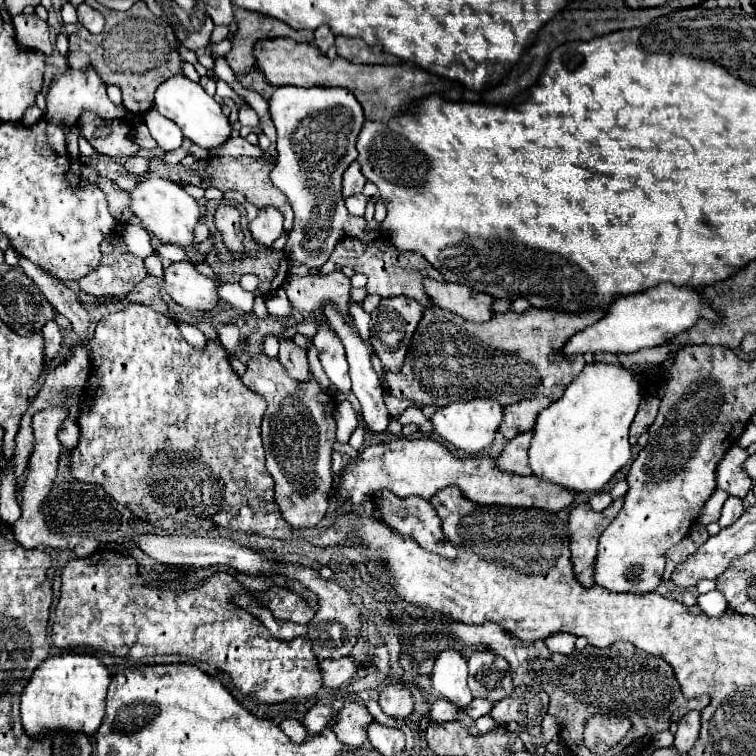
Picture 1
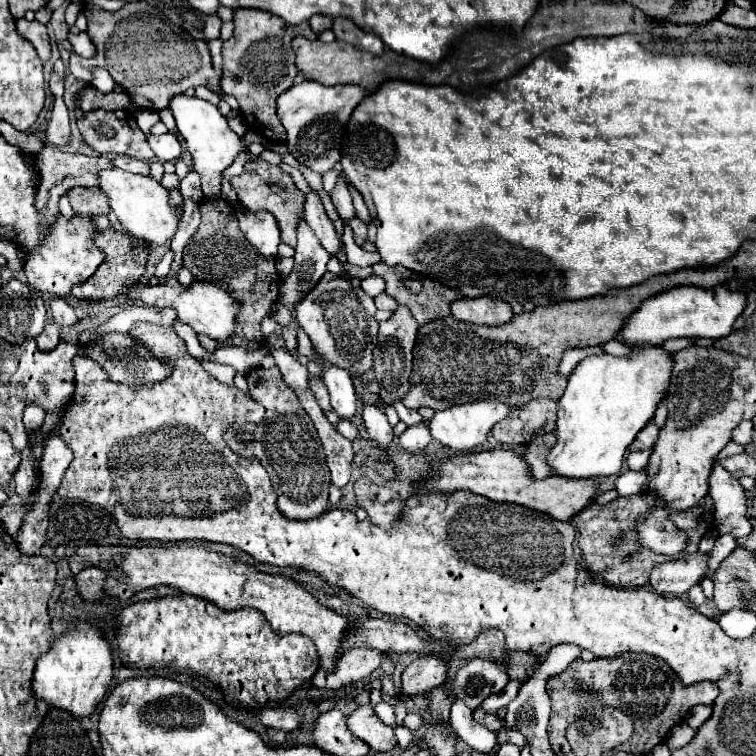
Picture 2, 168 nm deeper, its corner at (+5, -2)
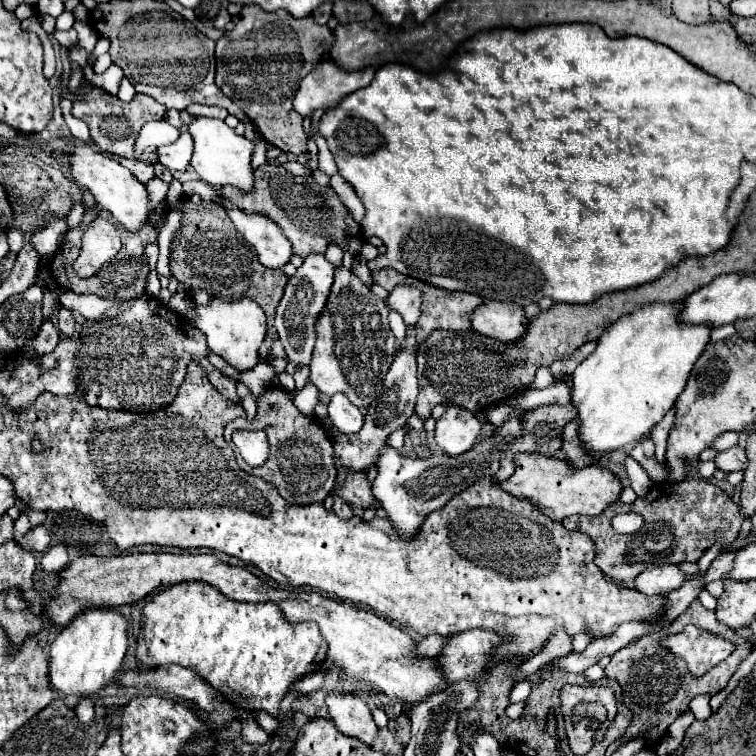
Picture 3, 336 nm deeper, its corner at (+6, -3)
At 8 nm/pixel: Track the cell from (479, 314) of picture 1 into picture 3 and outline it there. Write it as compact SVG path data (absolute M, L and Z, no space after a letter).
M486 301L472 315L472 327L480 335L486 335L502 345L520 341L528 329L528 319L524 309L516 303Z

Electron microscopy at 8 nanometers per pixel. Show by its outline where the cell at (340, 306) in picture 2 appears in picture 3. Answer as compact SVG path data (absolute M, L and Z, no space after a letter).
M336 269L332 293L316 323L316 349L310 363L312 383L320 393L344 393L358 409L372 405L384 385L384 373L396 355L396 337L388 325L388 307L348 269Z

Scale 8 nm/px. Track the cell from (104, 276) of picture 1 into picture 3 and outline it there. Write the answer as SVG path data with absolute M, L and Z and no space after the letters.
M146 223L140 229L140 233L124 233L122 235L122 249L118 251L116 259L110 261L110 263L106 263L106 267L102 267L96 275L92 275L88 279L80 279L78 275L66 273L66 267L54 267L52 265L52 271L56 275L56 283L62 289L70 289L72 293L78 293L78 295L92 293L92 295L98 295L102 299L118 299L118 301L138 299L146 291L146 279L148 279L148 273L150 273L148 261L144 257L144 247L146 247L148 241L156 243L158 241L158 233L156 233L156 229L152 225Z

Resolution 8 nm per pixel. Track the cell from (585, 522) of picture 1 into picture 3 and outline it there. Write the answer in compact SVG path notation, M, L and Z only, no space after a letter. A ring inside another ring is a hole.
M694 477L680 483L660 483L660 489L654 487L646 499L636 499L632 505L616 501L598 517L566 517L562 525L566 529L586 531L594 539L598 549L596 565L606 573L606 577L616 579L618 583L632 583L644 569L666 563L696 563L712 545L722 545L722 549L728 549L738 537L742 521L744 519L738 511L738 505L728 493L710 481ZM628 511L640 513L644 517L644 525L636 533L620 535L612 529L608 519Z

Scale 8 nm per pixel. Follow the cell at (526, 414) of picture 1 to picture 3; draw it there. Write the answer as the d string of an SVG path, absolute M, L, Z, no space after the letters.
M546 405L526 413L524 435L510 443L510 449L504 453L502 467L494 475L496 481L506 481L514 473L514 459L520 453L530 455L548 455L554 457L562 449L562 429L576 417L574 405Z

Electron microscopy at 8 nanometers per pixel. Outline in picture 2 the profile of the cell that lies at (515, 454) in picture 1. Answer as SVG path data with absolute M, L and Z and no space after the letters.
M541 434L535 436L535 440L531 440L529 444L525 444L525 454L523 460L529 466L529 472L535 480L547 478L551 474L549 466L545 464L545 456L551 448L551 444L555 444L555 436L553 434Z

